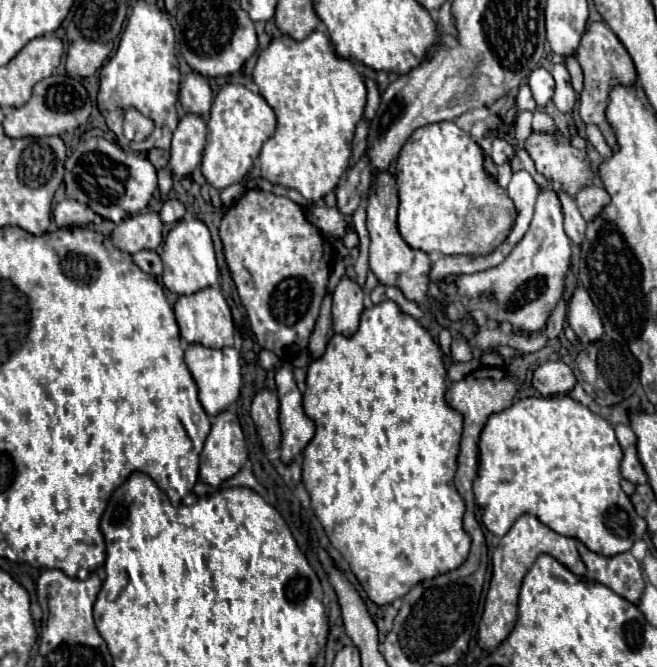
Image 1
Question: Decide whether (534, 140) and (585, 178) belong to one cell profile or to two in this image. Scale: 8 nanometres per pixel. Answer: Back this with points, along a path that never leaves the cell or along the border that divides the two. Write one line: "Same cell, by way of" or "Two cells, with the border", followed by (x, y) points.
Same cell, by way of (544, 142), (562, 172)

